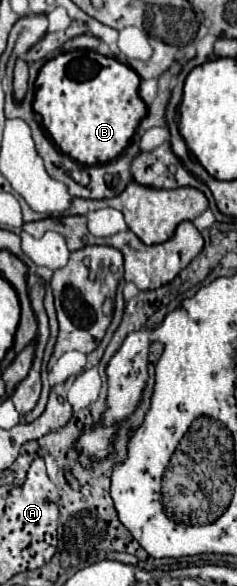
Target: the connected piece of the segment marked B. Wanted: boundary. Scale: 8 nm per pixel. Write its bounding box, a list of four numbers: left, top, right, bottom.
[33,50,147,164]

